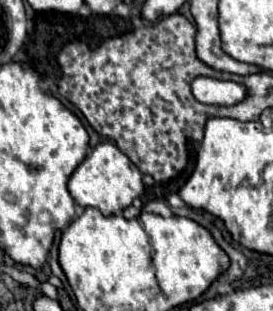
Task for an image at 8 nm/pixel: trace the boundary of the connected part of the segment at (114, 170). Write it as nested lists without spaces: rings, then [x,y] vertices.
[[[112,142],[98,144],[92,154],[84,158],[84,162],[74,170],[68,182],[68,192],[76,204],[88,208],[98,208],[102,214],[120,214],[120,210],[128,208],[134,198],[138,198],[144,190],[140,170],[128,160],[128,156],[116,148]]]

